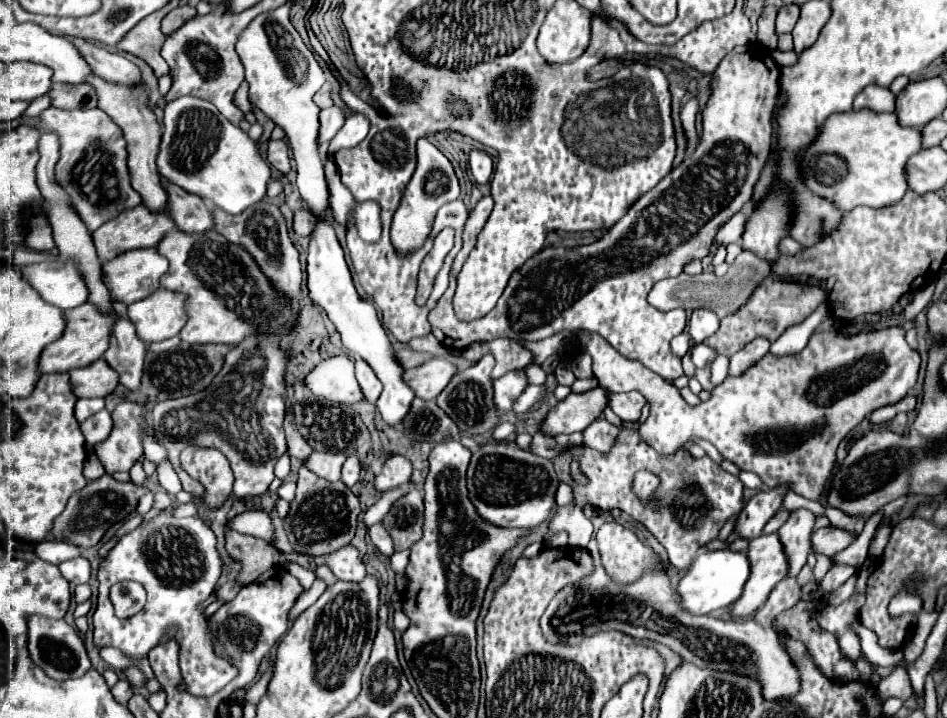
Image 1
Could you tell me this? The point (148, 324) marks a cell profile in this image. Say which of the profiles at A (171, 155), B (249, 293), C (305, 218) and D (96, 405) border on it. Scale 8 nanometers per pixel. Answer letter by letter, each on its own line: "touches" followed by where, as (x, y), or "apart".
A: apart
B: touches (186, 304)
C: apart
D: apart

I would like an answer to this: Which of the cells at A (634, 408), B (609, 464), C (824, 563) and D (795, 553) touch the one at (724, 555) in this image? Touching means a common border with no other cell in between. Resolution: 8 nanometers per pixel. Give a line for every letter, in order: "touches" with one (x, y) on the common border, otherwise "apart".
A: apart
B: touches (694, 559)
C: apart
D: apart

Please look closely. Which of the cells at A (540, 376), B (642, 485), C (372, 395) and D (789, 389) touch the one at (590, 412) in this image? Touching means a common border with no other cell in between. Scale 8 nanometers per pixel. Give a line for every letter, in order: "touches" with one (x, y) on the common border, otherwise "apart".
A: apart
B: apart
C: apart
D: touches (605, 388)

